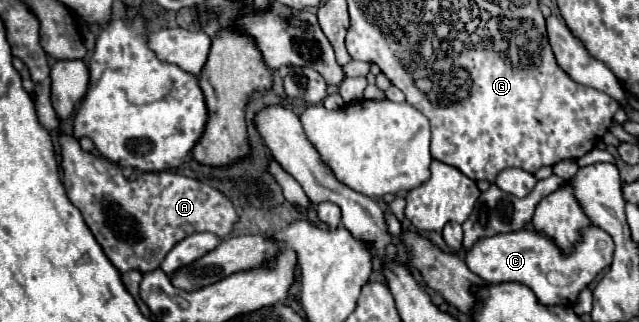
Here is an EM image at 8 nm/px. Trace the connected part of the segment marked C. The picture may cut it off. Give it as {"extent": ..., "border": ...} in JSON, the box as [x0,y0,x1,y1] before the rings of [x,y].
{"extent":[464,224,614,306],"border":[[[588,224],[580,230],[580,240],[574,244],[570,254],[564,254],[558,244],[536,232],[534,228],[502,232],[490,238],[480,238],[464,256],[466,266],[484,278],[488,284],[502,282],[520,282],[532,288],[536,300],[544,306],[572,306],[578,294],[604,270],[612,264],[614,242],[612,238],[594,224]]]}

